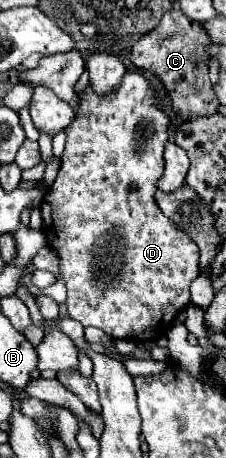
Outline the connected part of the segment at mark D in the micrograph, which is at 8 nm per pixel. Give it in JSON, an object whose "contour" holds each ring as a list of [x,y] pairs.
{"contour":[[[128,70],[120,82],[118,88],[114,88],[108,94],[96,94],[94,88],[88,84],[82,92],[76,92],[78,98],[78,112],[74,122],[64,130],[66,132],[66,148],[62,154],[62,166],[58,172],[56,182],[52,184],[52,188],[48,188],[42,204],[40,204],[40,212],[42,212],[42,232],[48,238],[50,248],[54,248],[60,256],[60,270],[68,288],[68,314],[70,318],[78,320],[84,328],[86,326],[96,326],[100,330],[104,330],[106,334],[114,336],[114,338],[124,338],[124,340],[156,340],[154,336],[148,334],[156,334],[162,328],[162,334],[170,328],[172,320],[176,318],[176,314],[190,302],[190,282],[200,274],[198,270],[198,258],[200,258],[200,250],[198,246],[190,240],[190,236],[186,236],[180,228],[176,228],[176,224],[172,224],[172,220],[168,220],[162,210],[158,208],[154,194],[156,194],[156,182],[162,178],[164,174],[164,144],[168,142],[168,126],[170,126],[170,118],[164,112],[164,108],[160,106],[158,98],[156,98],[156,88],[138,72],[138,70]]]}

